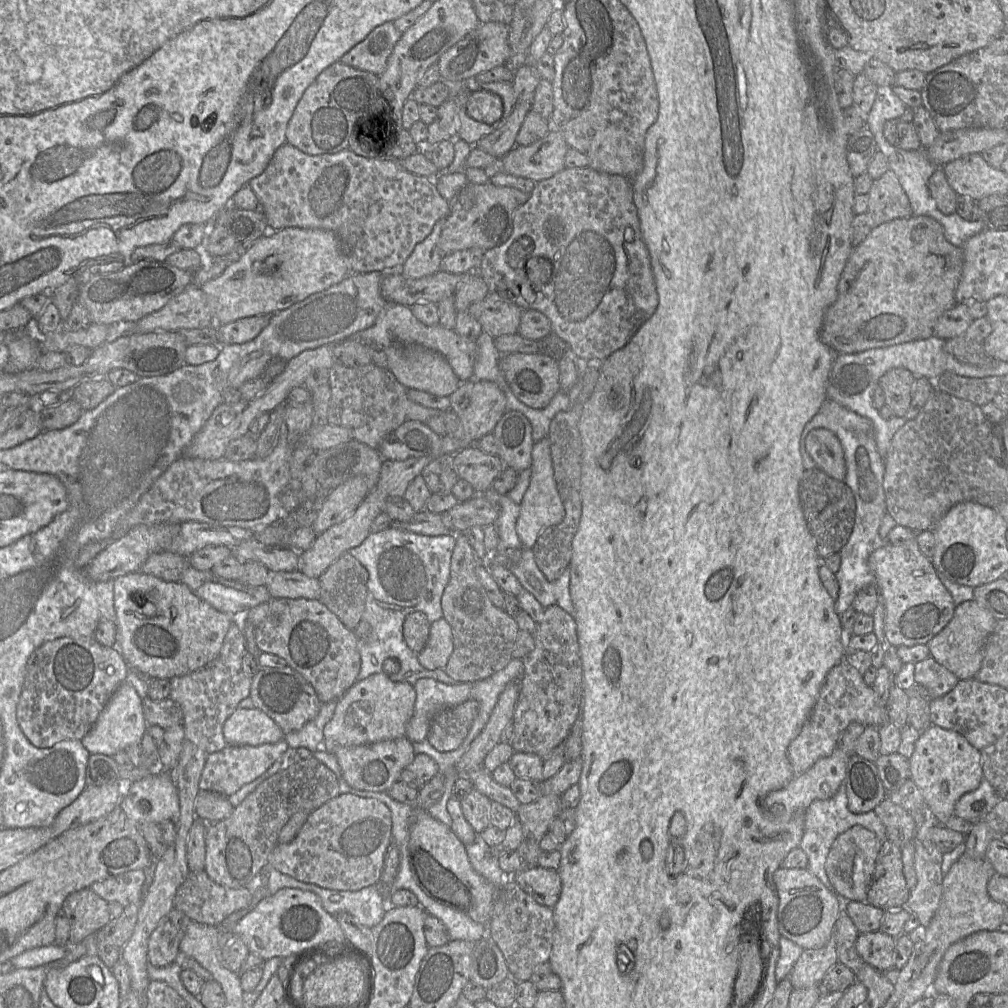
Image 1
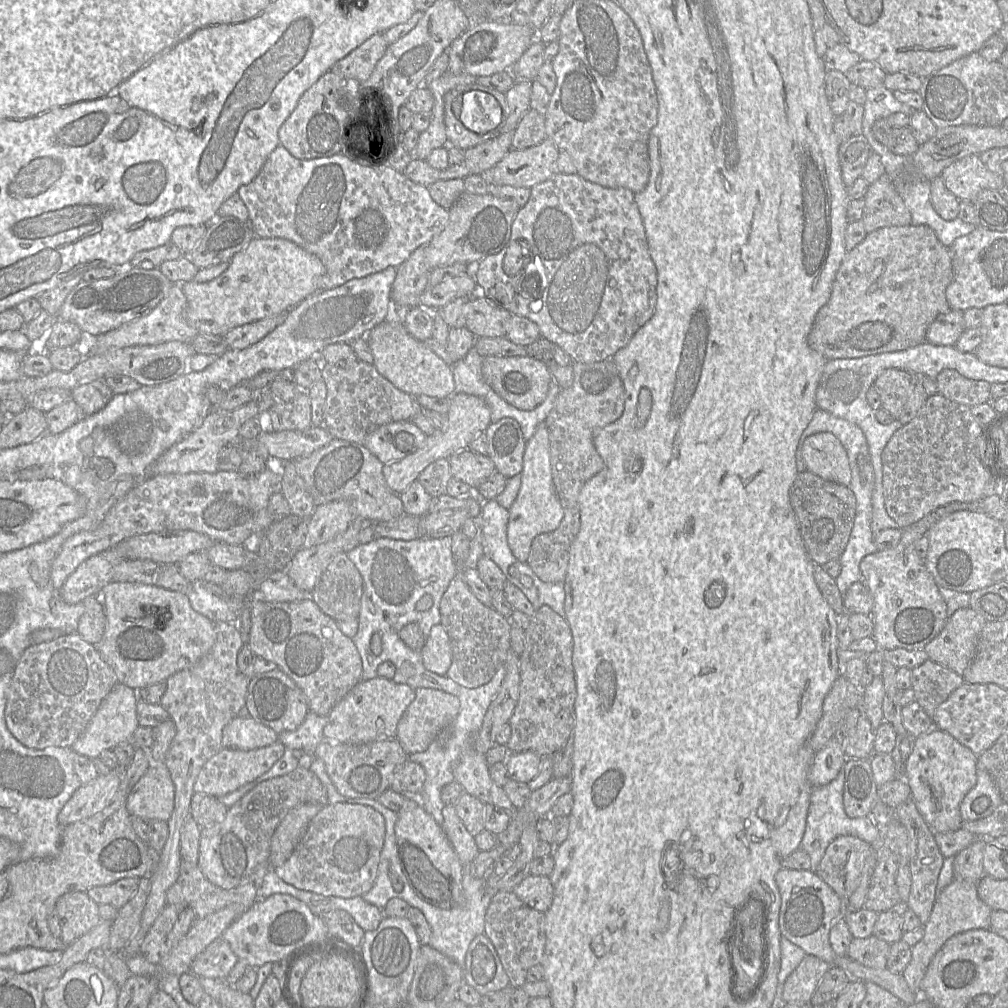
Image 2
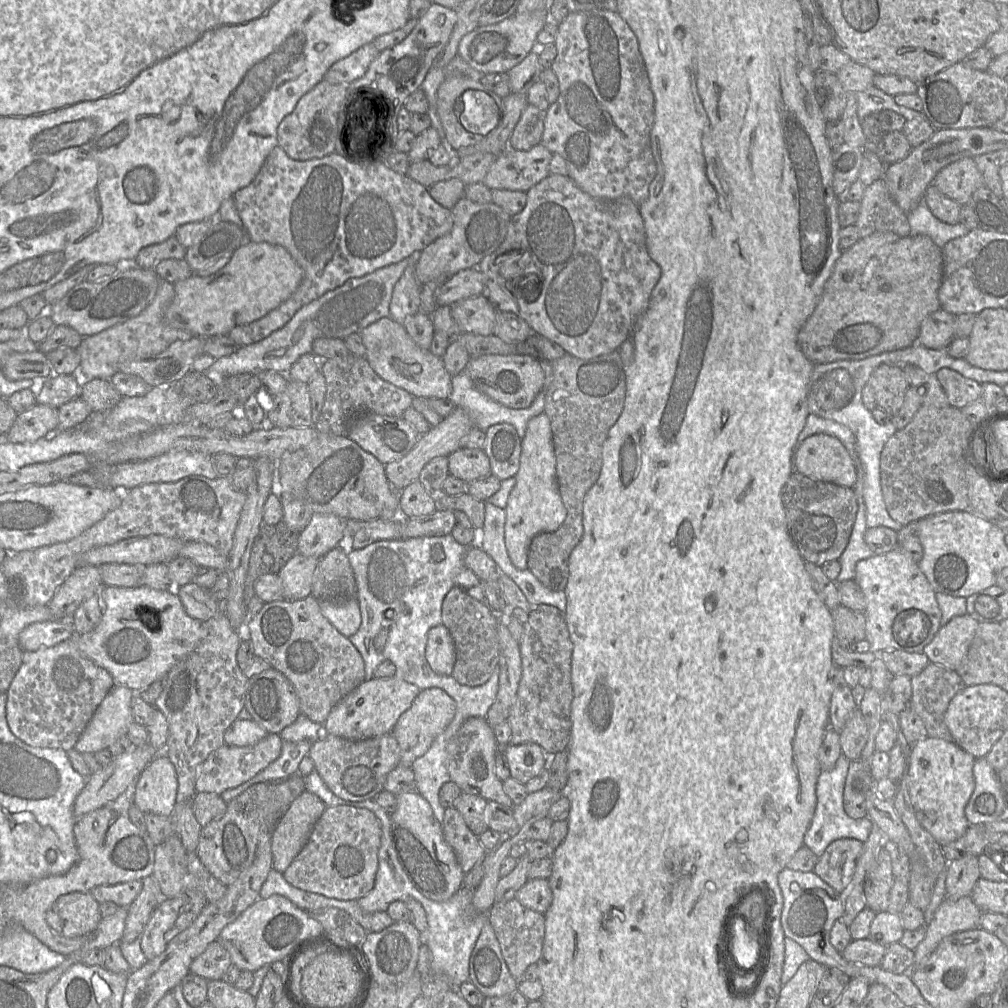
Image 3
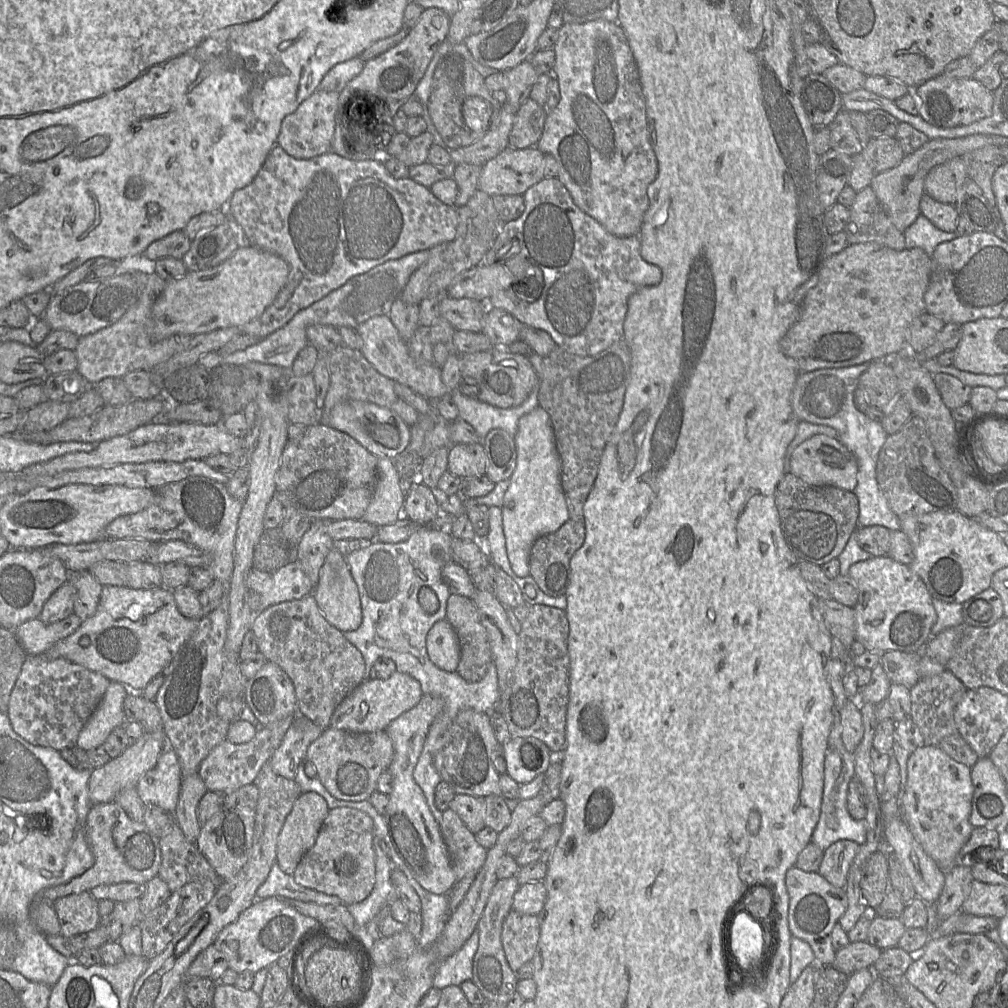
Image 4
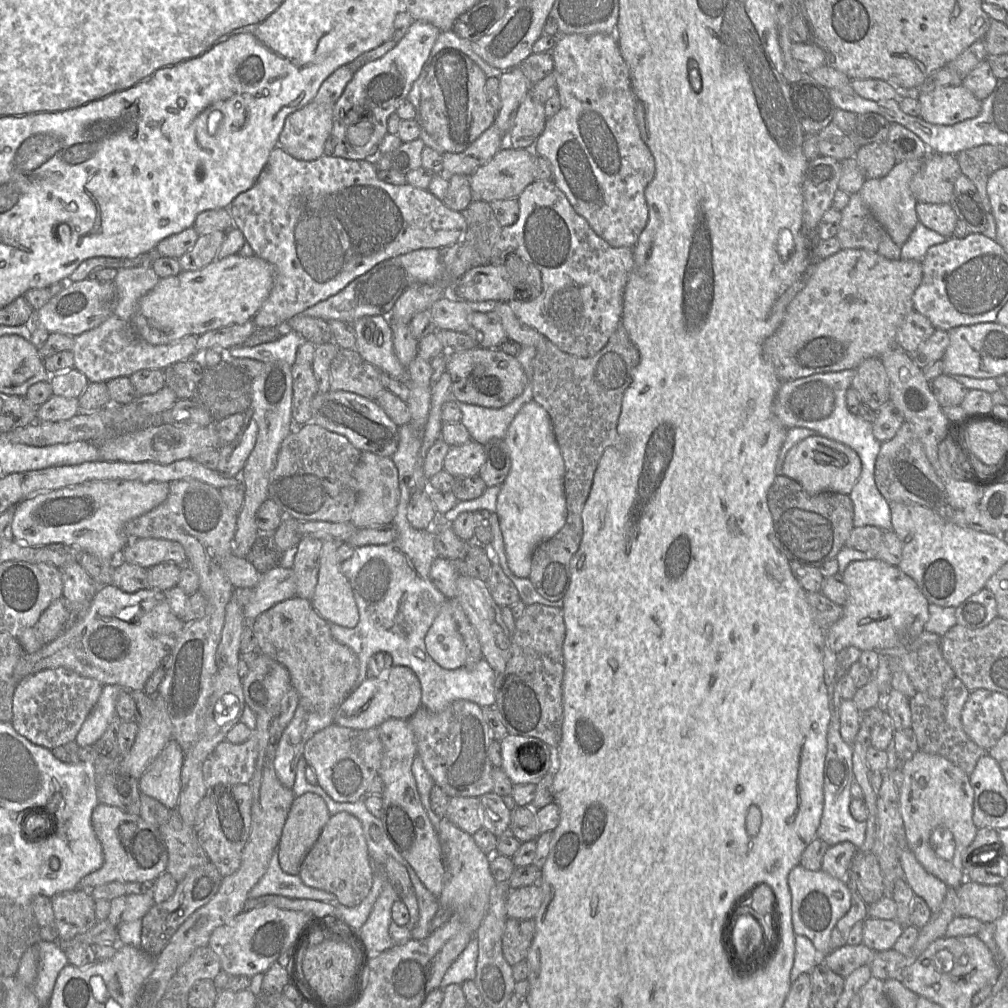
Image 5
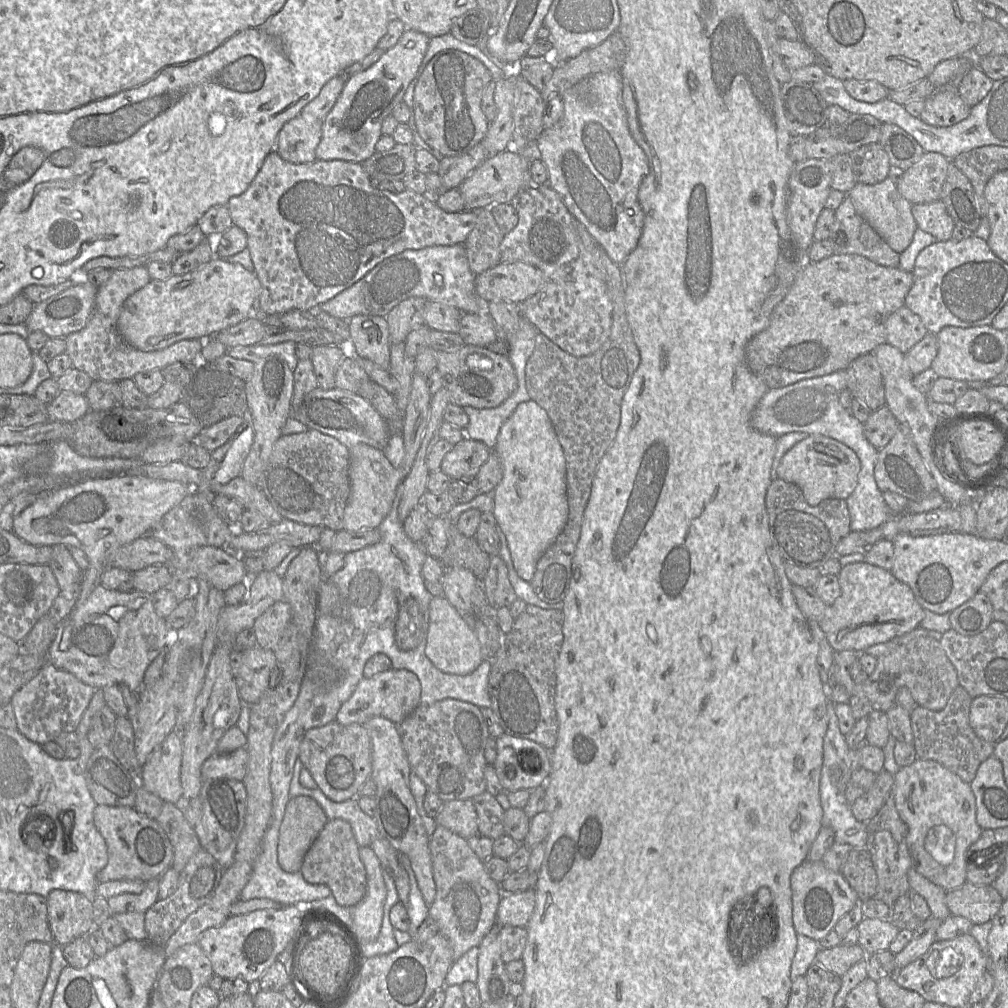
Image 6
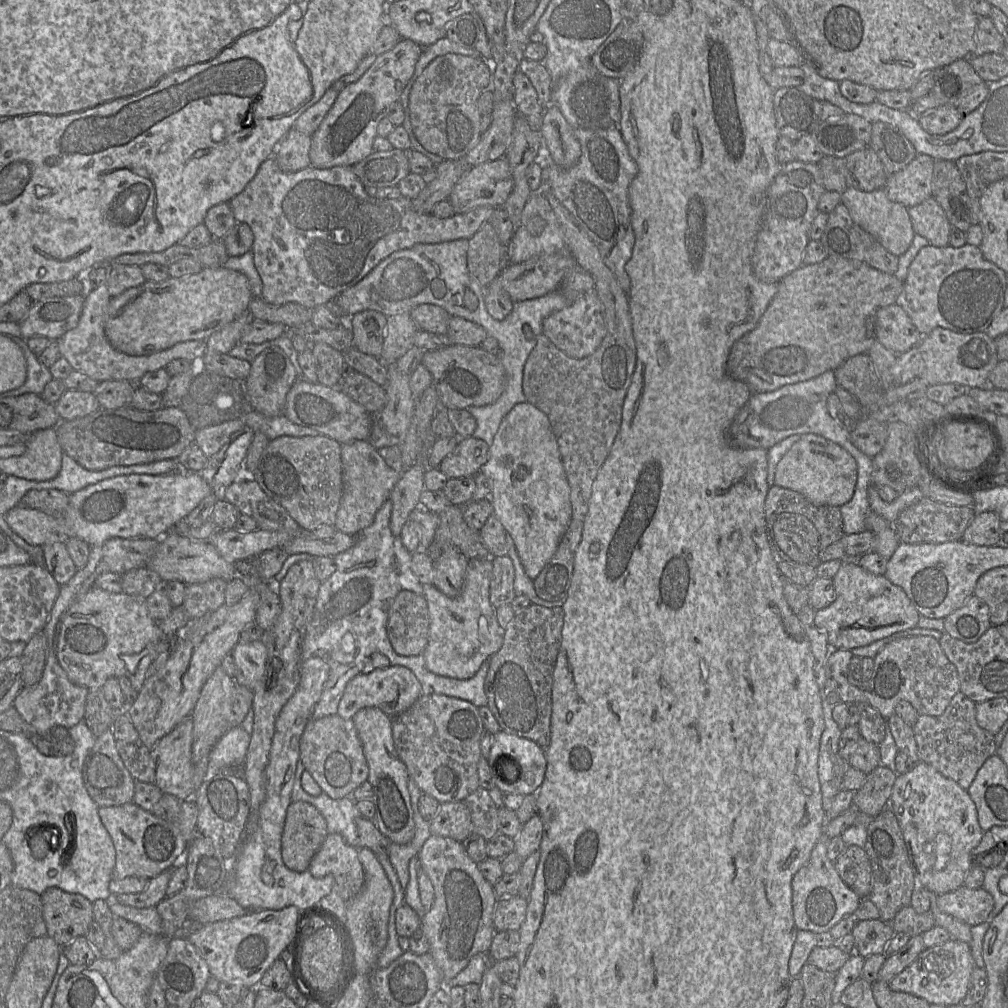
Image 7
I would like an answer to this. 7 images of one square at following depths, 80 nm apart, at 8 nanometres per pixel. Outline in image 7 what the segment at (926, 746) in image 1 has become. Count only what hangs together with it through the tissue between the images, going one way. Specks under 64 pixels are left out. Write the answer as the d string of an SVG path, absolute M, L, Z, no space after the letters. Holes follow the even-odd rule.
M920 761L908 773L897 774L887 807L893 811L902 830L918 888L942 895L964 886L964 879L972 866L971 851L981 842L984 834L978 821L976 805L968 791L931 765Z

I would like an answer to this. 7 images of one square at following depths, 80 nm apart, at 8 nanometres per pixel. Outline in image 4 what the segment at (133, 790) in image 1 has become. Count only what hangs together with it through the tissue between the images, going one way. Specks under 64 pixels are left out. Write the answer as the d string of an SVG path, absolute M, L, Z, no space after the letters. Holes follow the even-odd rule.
M169 746L156 765L138 781L136 790L144 804L154 804L173 814L177 806L183 776L176 752Z

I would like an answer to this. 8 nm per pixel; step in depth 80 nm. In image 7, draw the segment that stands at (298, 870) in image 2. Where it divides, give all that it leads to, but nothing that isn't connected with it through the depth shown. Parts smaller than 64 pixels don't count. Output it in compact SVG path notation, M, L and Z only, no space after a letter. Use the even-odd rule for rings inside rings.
M340 834L326 836L308 871L315 878L332 875L345 902L358 894L364 885L365 876L358 849L348 845Z

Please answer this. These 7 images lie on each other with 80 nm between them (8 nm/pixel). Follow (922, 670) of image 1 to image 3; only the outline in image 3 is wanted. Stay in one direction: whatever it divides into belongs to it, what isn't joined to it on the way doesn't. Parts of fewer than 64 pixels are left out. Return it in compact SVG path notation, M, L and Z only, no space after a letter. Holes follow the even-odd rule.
M930 662L922 672L911 677L911 684L912 697L908 707L922 719L927 736L954 742L944 716L953 697L965 687L962 678L956 671Z

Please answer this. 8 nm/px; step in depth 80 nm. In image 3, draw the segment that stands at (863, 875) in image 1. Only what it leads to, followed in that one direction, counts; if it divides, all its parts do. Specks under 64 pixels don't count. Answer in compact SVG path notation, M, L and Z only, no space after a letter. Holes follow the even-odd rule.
M853 838L833 841L818 858L813 872L837 893L845 893L863 846L862 842Z

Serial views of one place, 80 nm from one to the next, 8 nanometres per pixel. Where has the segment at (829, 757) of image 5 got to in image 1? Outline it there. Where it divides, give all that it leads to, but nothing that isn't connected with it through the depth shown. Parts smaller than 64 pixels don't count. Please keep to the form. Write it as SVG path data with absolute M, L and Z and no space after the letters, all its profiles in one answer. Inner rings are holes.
M845 779L838 791L825 800L815 800L805 811L804 834L799 847L808 858L807 869L816 876L829 890L834 891L825 871L825 862L835 839L855 825L860 825L874 832L880 840L886 839L886 829L874 811L854 814L848 809Z

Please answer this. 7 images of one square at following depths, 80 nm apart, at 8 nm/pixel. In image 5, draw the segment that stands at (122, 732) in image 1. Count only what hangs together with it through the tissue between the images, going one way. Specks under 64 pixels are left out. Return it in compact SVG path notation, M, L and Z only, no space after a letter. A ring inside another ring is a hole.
M104 685L102 692L82 724L76 743L80 747L92 746L106 731L116 714L116 700L121 688L117 685Z

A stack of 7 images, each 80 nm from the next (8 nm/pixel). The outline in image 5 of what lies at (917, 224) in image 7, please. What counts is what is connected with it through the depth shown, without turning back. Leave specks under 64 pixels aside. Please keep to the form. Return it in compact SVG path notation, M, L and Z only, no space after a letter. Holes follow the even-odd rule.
M917 202L918 220L927 228L945 236L953 237L957 217L949 203Z

